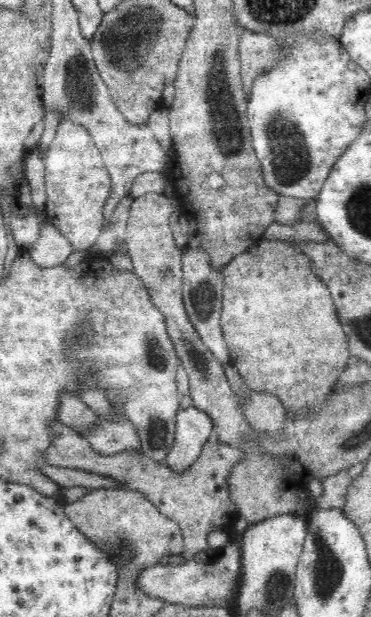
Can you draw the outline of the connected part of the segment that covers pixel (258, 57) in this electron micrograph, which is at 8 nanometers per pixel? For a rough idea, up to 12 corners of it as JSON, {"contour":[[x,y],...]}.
{"contour":[[243,30],[241,76],[248,101],[255,79],[285,53],[272,35]]}

